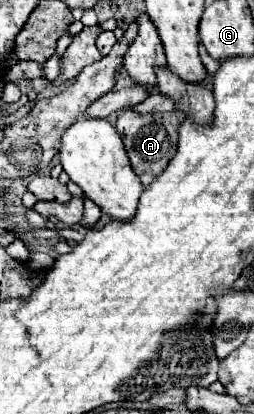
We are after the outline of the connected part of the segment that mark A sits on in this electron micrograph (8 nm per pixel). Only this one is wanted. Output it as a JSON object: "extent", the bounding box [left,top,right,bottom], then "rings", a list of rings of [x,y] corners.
{"extent":[116,109,184,187],"rings":[[[126,109],[126,111],[118,113],[116,129],[118,129],[118,133],[120,133],[122,141],[124,141],[124,147],[128,151],[132,169],[142,179],[144,187],[148,187],[166,169],[166,165],[174,157],[174,153],[178,149],[178,127],[182,125],[182,121],[184,121],[182,111],[164,113],[160,117],[160,123],[158,123],[156,115],[138,115],[132,109]]]}

